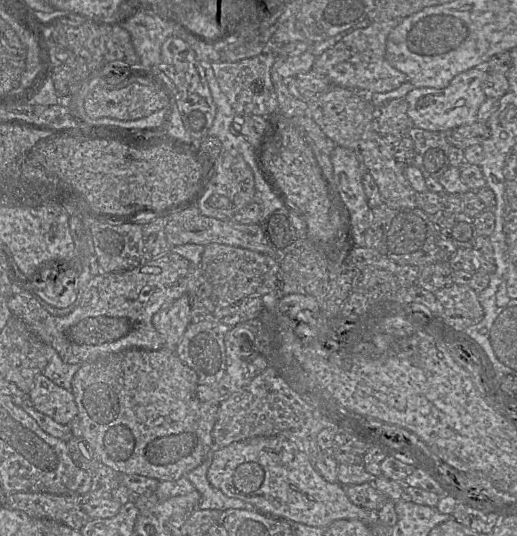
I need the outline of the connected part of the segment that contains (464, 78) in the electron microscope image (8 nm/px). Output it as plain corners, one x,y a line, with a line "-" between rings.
478,67
458,74
443,89
414,88
411,90
404,99
408,103
407,113
413,126
432,132
446,132
475,123
479,107
487,99
483,91
486,77
485,67

